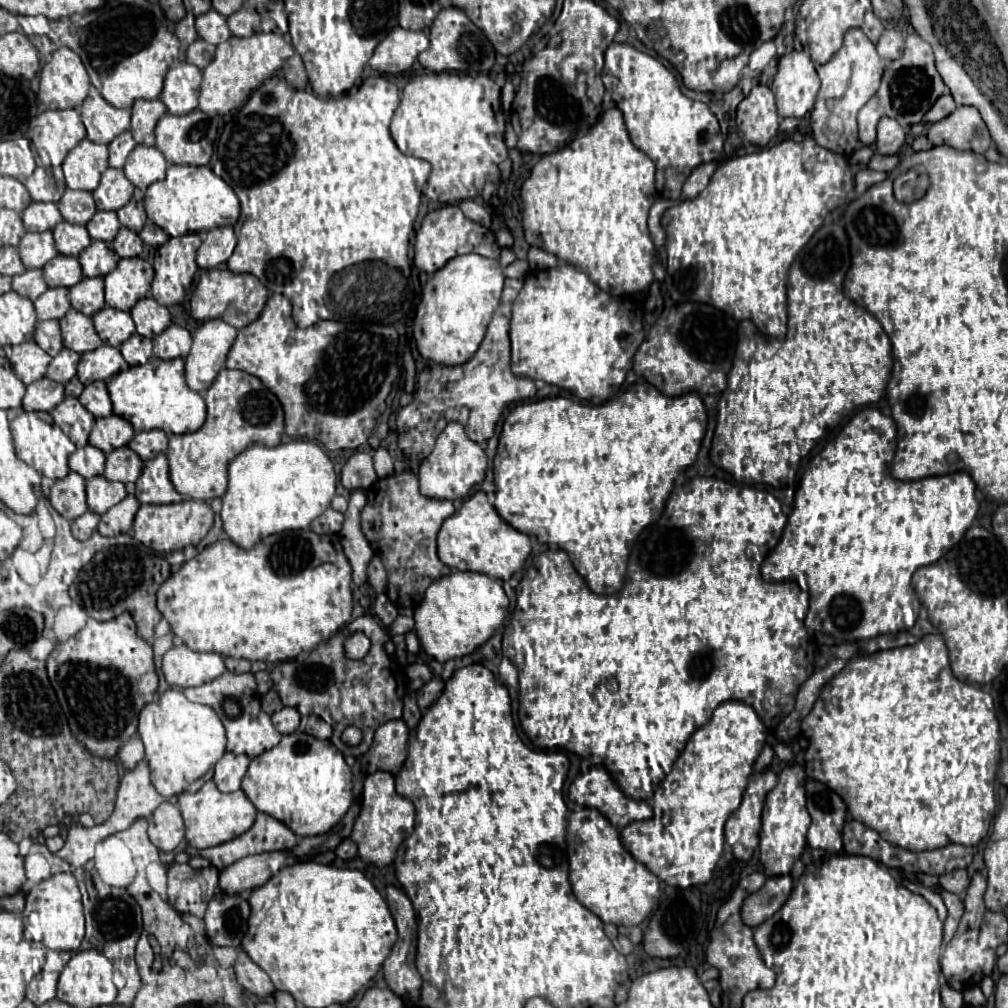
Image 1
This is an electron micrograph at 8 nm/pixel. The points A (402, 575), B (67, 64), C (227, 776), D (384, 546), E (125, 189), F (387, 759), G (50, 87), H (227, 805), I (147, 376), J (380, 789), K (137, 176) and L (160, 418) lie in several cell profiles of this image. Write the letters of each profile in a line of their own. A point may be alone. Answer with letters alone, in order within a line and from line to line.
A D
B G
C
E
F
H
I L
J
K

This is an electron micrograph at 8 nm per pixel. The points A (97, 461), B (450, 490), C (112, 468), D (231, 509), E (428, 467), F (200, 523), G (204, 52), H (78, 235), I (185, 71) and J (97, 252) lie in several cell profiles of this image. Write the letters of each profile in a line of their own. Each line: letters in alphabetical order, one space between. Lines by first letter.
A
B E
C
D
F
G
H
I
J

